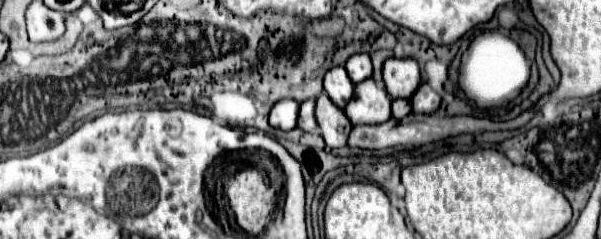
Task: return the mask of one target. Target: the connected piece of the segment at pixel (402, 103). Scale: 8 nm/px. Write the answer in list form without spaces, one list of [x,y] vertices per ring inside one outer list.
[[[394,100],[392,102],[392,118],[400,120],[400,118],[408,116],[410,112],[412,112],[412,106],[410,106],[408,100]]]

